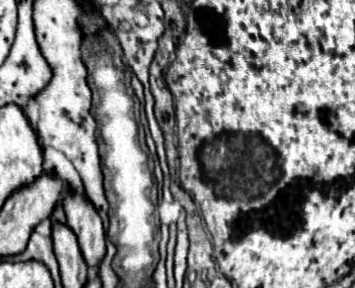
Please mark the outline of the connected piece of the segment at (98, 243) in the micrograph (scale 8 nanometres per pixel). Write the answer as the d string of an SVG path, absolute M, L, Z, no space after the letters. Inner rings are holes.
M65 196L61 208L65 208L67 226L75 232L87 266L95 270L105 256L105 228L99 212L87 196Z

